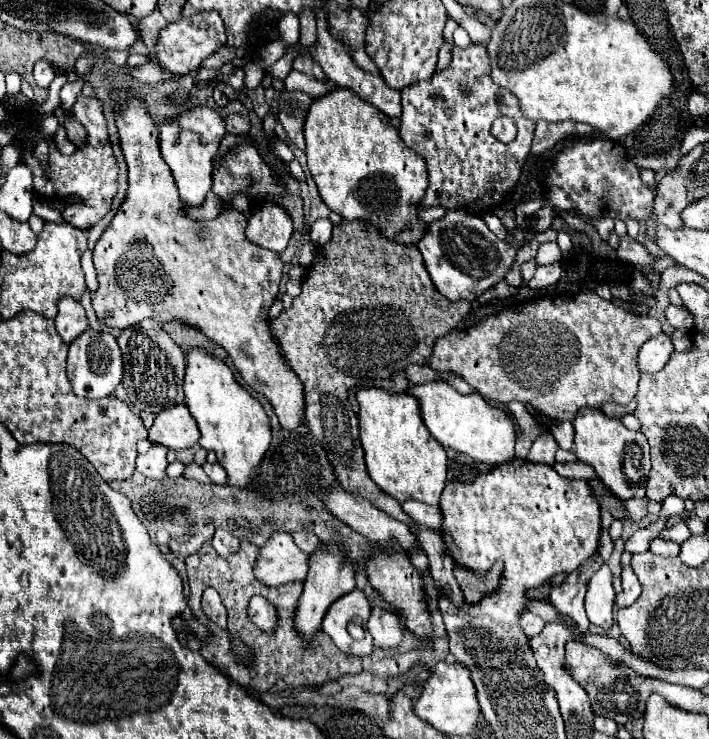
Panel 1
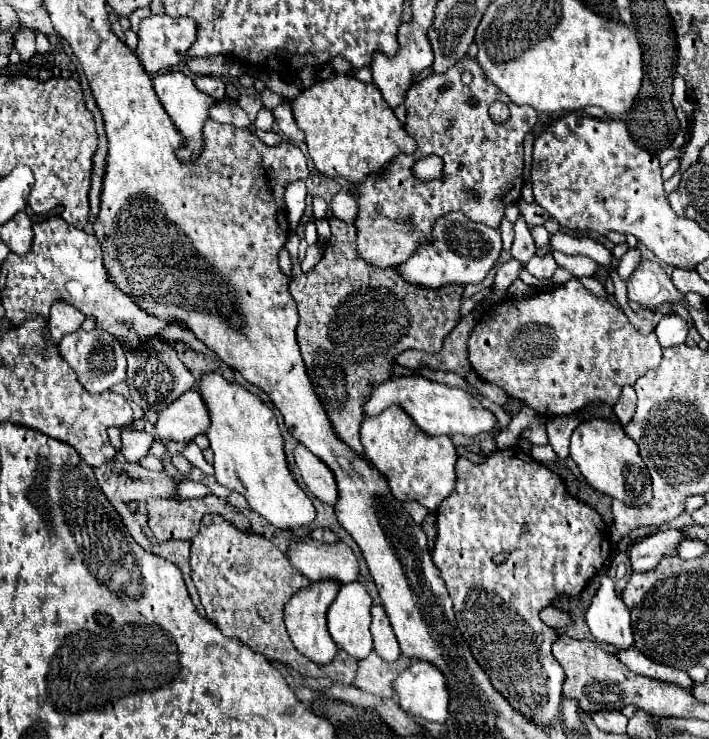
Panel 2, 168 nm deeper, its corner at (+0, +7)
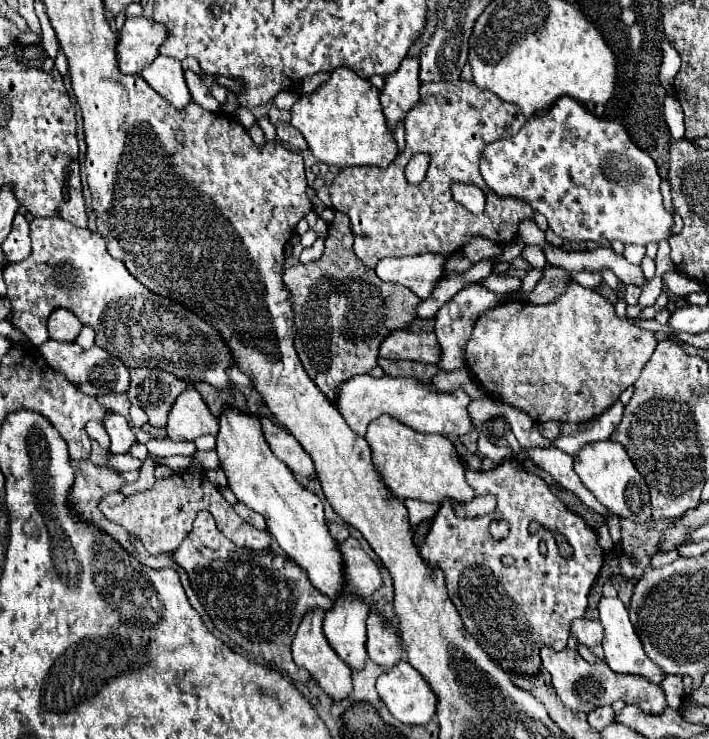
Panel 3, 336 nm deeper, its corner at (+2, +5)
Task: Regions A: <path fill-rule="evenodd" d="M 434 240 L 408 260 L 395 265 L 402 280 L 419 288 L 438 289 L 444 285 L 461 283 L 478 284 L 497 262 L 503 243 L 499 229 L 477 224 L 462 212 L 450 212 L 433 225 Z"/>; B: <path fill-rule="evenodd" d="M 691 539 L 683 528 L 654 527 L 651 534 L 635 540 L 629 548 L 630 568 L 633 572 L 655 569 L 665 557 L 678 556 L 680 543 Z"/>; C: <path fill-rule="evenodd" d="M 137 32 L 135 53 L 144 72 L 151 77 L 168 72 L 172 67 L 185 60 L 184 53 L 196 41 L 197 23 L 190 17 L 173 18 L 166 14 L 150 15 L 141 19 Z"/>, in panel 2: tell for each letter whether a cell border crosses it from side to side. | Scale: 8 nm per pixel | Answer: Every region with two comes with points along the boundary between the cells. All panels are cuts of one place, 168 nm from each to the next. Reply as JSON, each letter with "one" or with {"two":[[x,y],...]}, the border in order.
{"A":"one","B":"one","C":"one"}

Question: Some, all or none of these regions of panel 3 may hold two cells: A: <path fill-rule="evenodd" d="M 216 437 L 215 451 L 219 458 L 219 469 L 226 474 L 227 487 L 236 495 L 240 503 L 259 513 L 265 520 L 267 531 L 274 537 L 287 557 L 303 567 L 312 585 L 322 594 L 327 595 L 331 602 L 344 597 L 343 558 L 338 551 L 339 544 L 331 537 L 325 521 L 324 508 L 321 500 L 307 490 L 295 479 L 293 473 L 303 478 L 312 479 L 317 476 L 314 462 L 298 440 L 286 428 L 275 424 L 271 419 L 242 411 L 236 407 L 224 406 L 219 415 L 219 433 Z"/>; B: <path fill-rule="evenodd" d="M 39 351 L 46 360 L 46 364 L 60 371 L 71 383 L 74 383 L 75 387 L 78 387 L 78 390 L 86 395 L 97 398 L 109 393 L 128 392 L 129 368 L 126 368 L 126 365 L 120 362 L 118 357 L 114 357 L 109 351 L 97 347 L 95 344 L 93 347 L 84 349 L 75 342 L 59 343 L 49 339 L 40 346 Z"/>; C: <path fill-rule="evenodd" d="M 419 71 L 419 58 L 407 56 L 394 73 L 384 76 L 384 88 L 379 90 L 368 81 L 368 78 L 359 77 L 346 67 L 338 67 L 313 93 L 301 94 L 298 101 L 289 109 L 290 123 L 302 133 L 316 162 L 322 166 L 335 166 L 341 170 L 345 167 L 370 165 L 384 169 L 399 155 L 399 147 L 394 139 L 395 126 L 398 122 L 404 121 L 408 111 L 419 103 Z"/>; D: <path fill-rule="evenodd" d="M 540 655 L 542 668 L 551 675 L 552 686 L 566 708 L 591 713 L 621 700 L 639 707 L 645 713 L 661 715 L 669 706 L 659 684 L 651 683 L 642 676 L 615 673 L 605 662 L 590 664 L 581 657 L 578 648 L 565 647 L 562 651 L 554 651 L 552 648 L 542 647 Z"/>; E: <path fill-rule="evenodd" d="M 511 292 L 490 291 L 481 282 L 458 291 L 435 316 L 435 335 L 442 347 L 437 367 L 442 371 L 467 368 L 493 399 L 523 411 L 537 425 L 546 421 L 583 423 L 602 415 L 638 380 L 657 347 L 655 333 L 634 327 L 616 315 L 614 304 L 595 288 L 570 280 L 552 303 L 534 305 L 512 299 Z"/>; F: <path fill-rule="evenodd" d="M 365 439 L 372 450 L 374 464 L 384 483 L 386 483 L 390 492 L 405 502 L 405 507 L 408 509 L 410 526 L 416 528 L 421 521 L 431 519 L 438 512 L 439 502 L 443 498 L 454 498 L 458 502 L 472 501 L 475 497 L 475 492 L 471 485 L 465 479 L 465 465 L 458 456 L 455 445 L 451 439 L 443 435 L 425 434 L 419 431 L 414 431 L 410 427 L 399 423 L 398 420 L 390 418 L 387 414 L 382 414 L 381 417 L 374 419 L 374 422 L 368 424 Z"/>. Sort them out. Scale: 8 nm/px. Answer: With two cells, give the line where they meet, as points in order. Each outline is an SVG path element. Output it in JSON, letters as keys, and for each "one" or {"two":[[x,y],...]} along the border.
{"A":{"two":[[259,415],[258,421],[261,424],[262,435],[270,449],[293,472]]},"B":"one","C":{"two":[[380,90],[378,100],[386,122],[393,130]]},"D":"one","E":{"two":[[511,299],[486,310],[473,324],[464,351],[467,367]]},"F":{"two":[[404,501],[407,498],[414,498],[416,500],[437,503]]}}

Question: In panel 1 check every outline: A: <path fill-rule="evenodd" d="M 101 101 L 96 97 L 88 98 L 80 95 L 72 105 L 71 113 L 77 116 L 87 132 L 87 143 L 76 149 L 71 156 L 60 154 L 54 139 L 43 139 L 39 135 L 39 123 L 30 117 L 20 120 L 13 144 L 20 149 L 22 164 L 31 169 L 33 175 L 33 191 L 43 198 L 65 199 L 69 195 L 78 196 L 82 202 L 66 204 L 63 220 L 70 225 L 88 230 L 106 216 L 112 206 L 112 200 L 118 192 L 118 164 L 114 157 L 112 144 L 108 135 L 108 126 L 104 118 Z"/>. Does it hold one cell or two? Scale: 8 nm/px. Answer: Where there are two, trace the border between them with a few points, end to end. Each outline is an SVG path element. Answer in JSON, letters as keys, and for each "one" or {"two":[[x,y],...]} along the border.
{"A":"one"}

